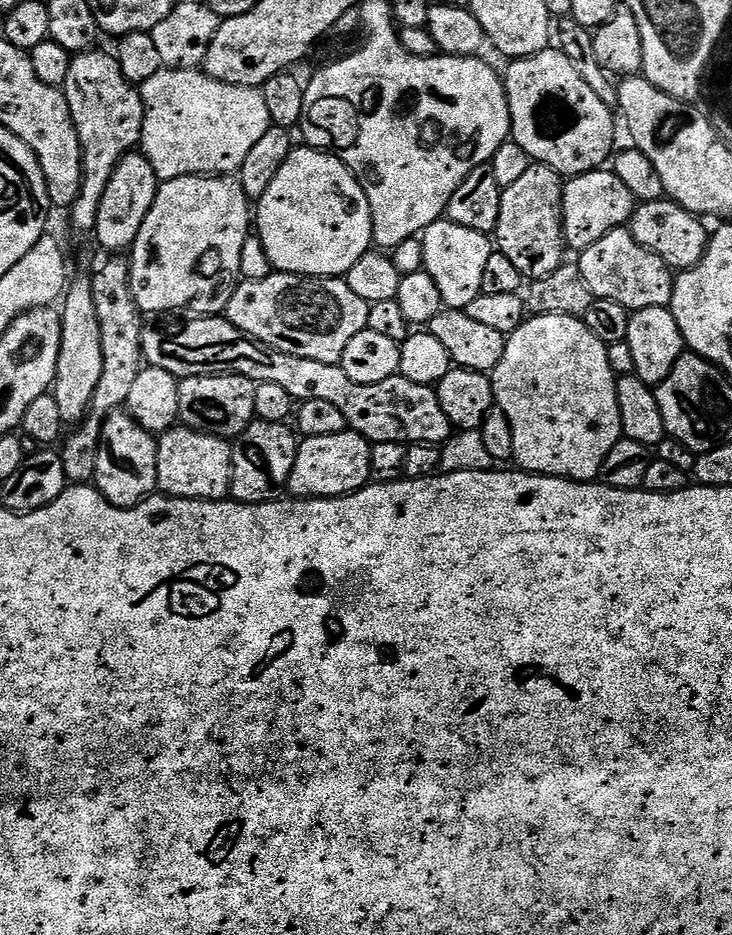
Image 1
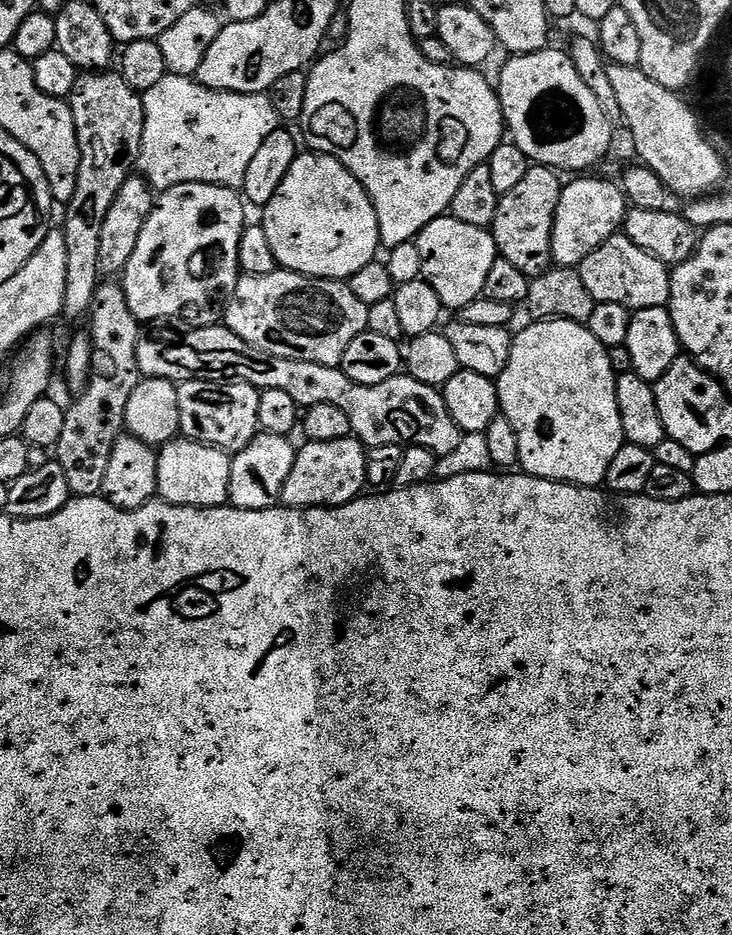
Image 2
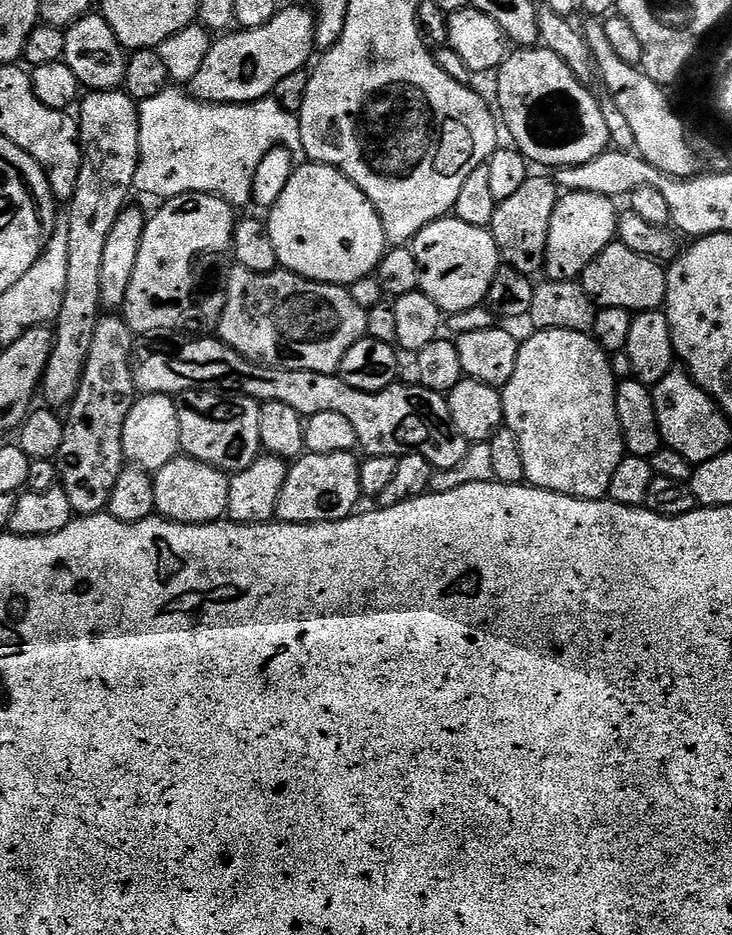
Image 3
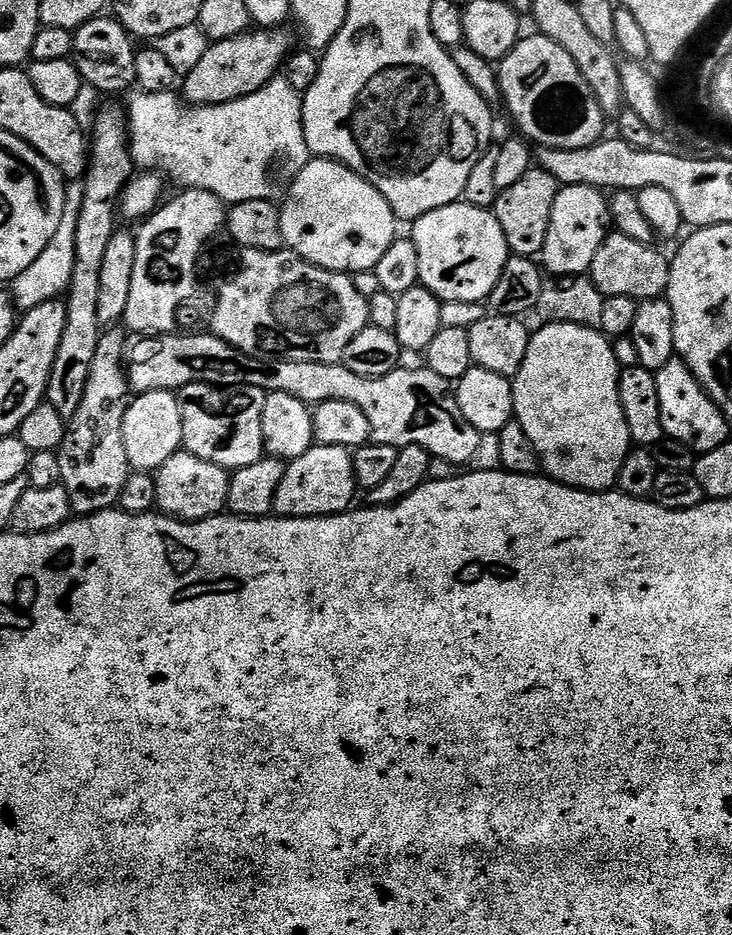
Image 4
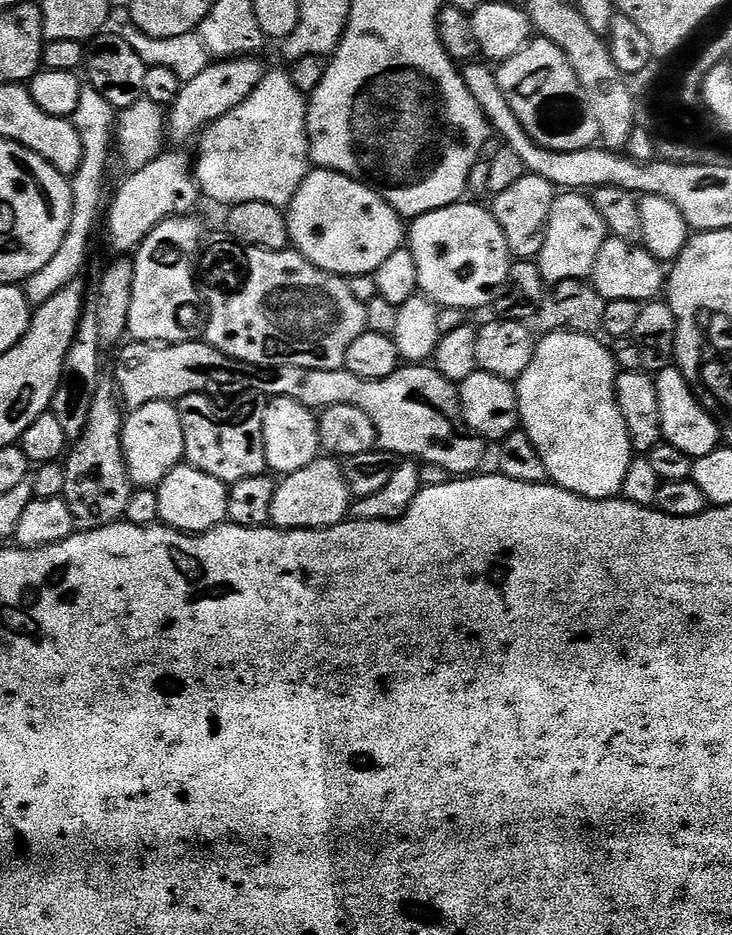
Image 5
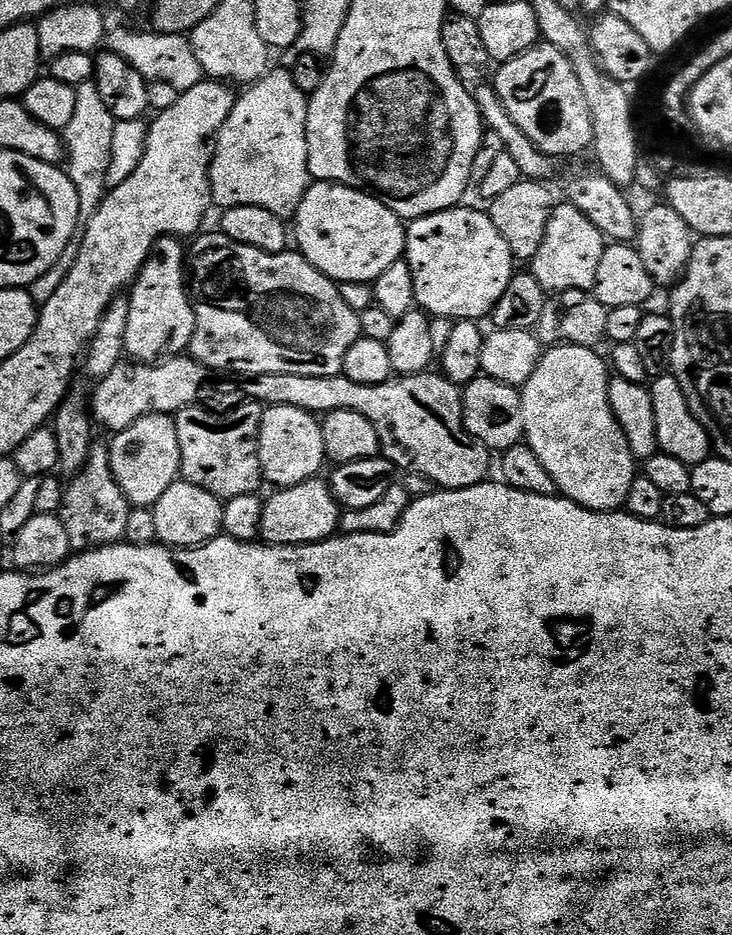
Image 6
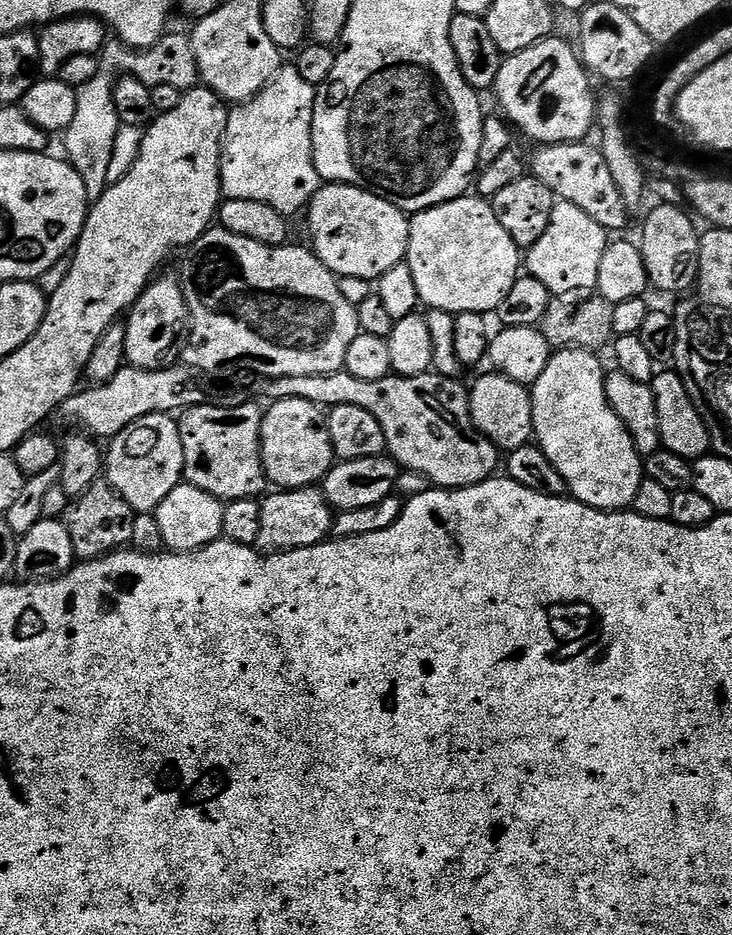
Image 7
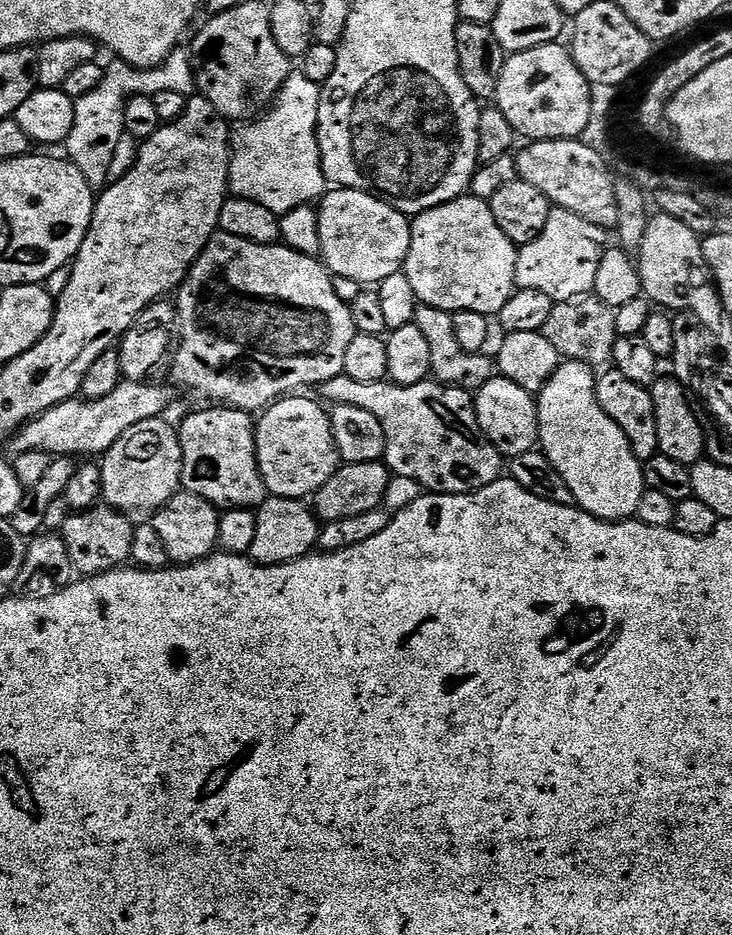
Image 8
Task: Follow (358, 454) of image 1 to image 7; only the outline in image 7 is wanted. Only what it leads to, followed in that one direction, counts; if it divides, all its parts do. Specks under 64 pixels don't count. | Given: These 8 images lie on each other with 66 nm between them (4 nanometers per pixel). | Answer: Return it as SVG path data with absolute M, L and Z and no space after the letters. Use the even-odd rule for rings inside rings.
M319 487L289 488L273 493L273 496L265 495L260 506L262 526L258 530L256 544L261 549L268 552L289 552L292 548L323 544L329 539L334 509Z

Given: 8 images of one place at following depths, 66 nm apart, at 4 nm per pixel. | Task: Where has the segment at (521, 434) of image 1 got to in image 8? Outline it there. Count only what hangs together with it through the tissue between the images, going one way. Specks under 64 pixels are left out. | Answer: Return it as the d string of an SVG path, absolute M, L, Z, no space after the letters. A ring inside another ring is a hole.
M565 359L557 366L546 386L536 396L540 423L538 444L554 470L562 474L566 486L570 486L570 494L574 494L579 507L599 520L626 520L635 517L638 501L644 493L644 466L634 454L626 434L622 434L622 426L618 426L618 422L614 422L614 418L598 406L596 377L593 365L582 360Z

